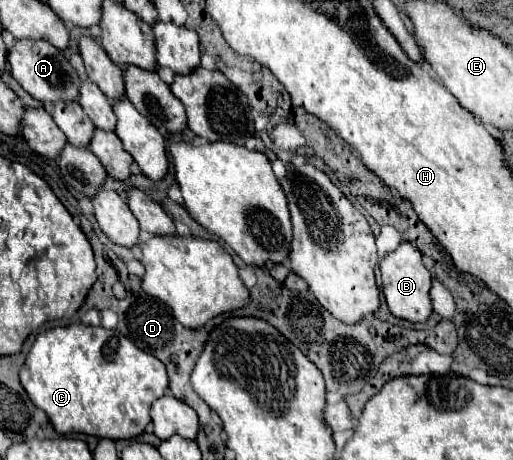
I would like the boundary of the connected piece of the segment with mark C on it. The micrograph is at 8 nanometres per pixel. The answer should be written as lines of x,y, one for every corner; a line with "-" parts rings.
73,323
67,327
53,327
39,333
19,371
19,379
31,401
47,413
57,433
61,435
85,433
109,439
131,439
141,435
145,425
151,421
149,419
151,403
165,393
169,383
165,365
151,353
135,347
135,343
119,335
119,331
81,323

